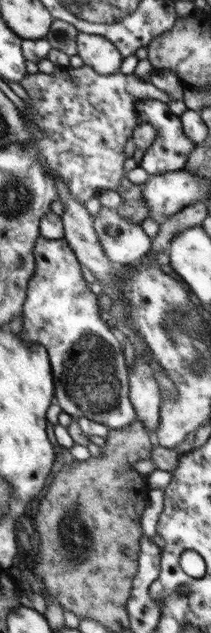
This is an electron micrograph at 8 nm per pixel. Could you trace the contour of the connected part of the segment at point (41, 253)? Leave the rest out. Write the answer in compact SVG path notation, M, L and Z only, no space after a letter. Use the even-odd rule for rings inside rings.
M39 236L35 247L36 270L28 283L26 303L23 305L22 331L20 340L44 345L50 354L51 368L57 382L56 400L60 408L71 417L88 418L107 426L112 431L130 426L137 414L129 399L128 367L124 346L114 336L110 326L100 319L96 294L84 280L81 264L64 238L49 240Z

